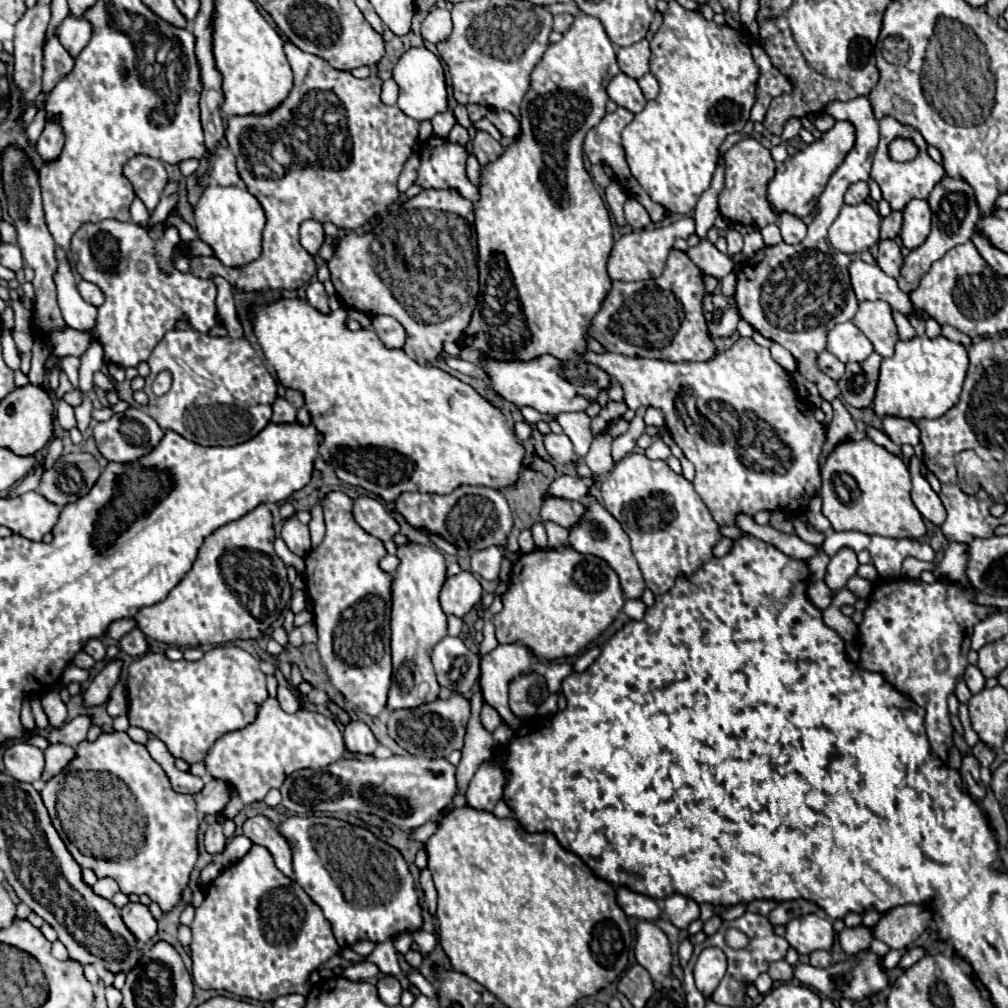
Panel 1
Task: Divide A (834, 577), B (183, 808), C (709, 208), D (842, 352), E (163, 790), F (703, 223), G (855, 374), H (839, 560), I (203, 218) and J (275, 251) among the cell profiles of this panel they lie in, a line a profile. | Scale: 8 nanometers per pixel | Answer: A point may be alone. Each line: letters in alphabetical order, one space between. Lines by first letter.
A H
B E
C F
D
G
I
J

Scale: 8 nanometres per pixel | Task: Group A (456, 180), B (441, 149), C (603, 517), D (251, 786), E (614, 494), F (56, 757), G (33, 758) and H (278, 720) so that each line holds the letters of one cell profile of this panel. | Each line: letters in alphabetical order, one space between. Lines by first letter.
A B
C
D H
E
F
G

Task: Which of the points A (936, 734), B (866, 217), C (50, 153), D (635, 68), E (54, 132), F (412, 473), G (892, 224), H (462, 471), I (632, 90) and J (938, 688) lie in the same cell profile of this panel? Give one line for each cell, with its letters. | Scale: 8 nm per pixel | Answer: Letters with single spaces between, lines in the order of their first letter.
A J
B
C E
D
F H
G
I

